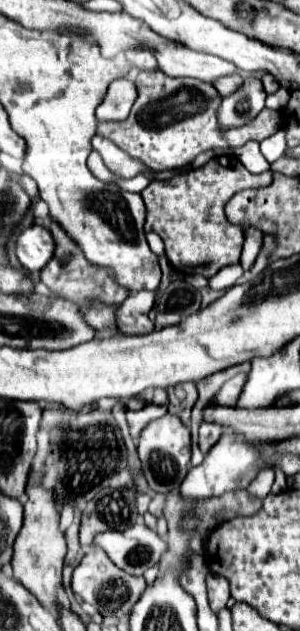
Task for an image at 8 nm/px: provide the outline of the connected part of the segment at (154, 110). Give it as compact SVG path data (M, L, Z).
M154 68L140 70L134 84L140 86L140 92L130 116L122 122L102 122L98 134L110 138L118 148L142 160L152 170L184 168L190 166L200 152L240 148L250 140L262 142L280 128L280 112L264 108L246 126L222 130L218 126L218 106L222 96L218 98L218 90L212 84L194 78L172 78Z

